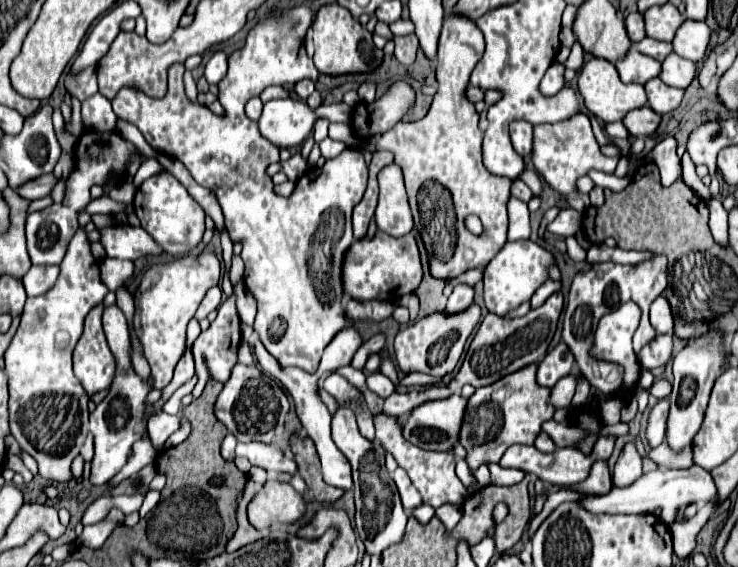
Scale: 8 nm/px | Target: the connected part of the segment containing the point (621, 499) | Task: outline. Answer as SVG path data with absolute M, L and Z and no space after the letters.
M691 465L687 469L657 469L651 473L643 473L633 485L623 487L623 489L611 489L607 495L595 495L595 497L585 497L581 499L581 507L587 509L589 513L653 513L655 509L661 509L659 519L665 525L671 525L677 517L677 511L697 503L697 501L707 501L715 497L717 489L713 483L713 477L709 471Z

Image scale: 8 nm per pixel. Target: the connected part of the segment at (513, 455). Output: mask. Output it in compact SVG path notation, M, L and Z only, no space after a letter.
M513 445L505 451L499 465L521 469L539 477L551 485L575 485L581 483L591 469L593 455L583 455L575 447L555 449L553 453L541 453L529 445Z

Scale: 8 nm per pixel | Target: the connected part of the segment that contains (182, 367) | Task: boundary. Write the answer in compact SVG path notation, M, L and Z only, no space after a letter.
M187 348L184 352L183 356L177 363L177 367L174 369L173 378L171 382L163 389L163 395L161 395L161 399L157 401L159 405L163 405L167 399L169 399L169 395L172 395L179 385L183 385L187 379L191 379L195 374L195 366L193 355L190 348Z

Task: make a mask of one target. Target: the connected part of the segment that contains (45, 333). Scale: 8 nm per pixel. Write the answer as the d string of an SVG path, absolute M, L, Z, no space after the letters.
M77 231L67 247L63 261L59 263L59 277L55 285L39 297L31 297L25 303L21 325L15 331L7 351L5 351L5 371L9 377L9 425L11 435L17 439L19 447L27 451L39 467L39 475L47 481L67 481L71 477L69 467L71 461L79 455L81 445L89 433L89 411L87 411L87 393L81 387L79 379L73 375L71 353L75 343L83 333L83 319L85 315L103 301L105 293L109 291L103 281L99 279L99 265L91 255L89 241L85 231Z

